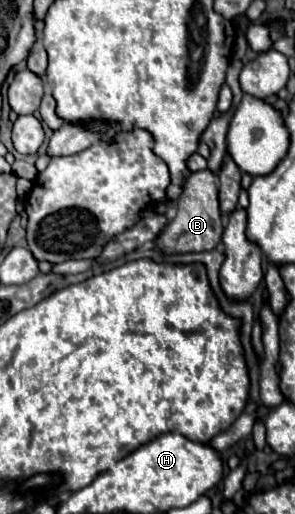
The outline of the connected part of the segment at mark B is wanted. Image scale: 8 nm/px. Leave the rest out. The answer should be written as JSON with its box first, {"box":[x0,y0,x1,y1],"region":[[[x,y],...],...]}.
{"box":[156,169,222,255],"region":[[[208,169],[192,173],[186,181],[182,197],[176,201],[176,217],[170,221],[164,231],[156,239],[156,249],[162,255],[176,255],[176,253],[196,253],[196,251],[212,251],[222,239],[222,215],[218,207],[218,185],[216,175]]]}

